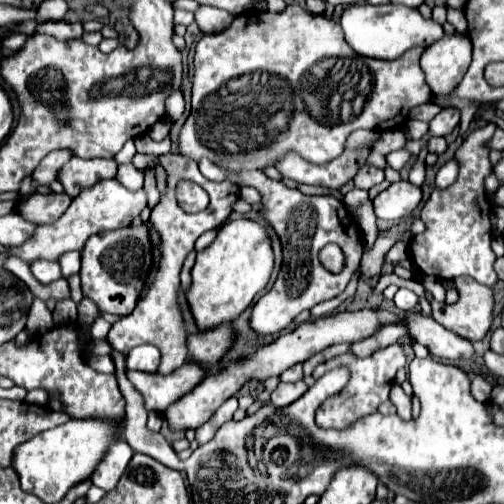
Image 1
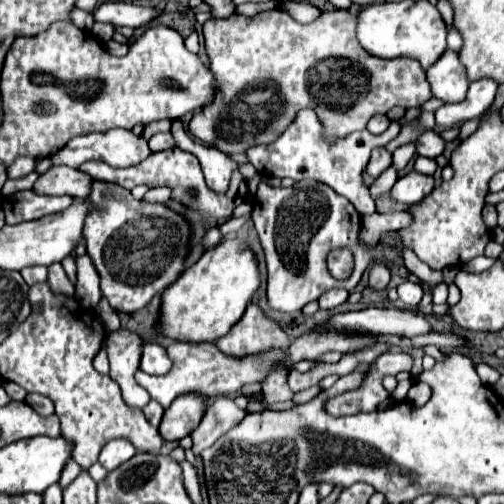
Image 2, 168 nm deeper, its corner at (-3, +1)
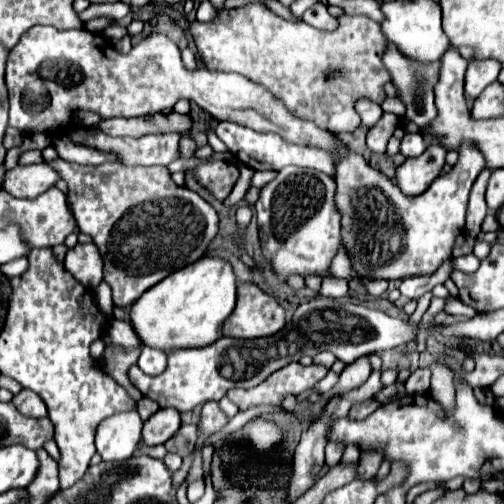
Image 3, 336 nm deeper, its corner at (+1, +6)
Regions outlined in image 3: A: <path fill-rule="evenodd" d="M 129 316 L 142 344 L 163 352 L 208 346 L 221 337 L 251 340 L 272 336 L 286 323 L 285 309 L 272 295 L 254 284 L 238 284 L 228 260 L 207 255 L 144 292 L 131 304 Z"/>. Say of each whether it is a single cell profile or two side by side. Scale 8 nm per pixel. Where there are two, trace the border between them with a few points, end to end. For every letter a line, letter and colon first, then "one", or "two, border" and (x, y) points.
A: two, border (238, 284), (235, 305), (221, 326), (223, 336)

